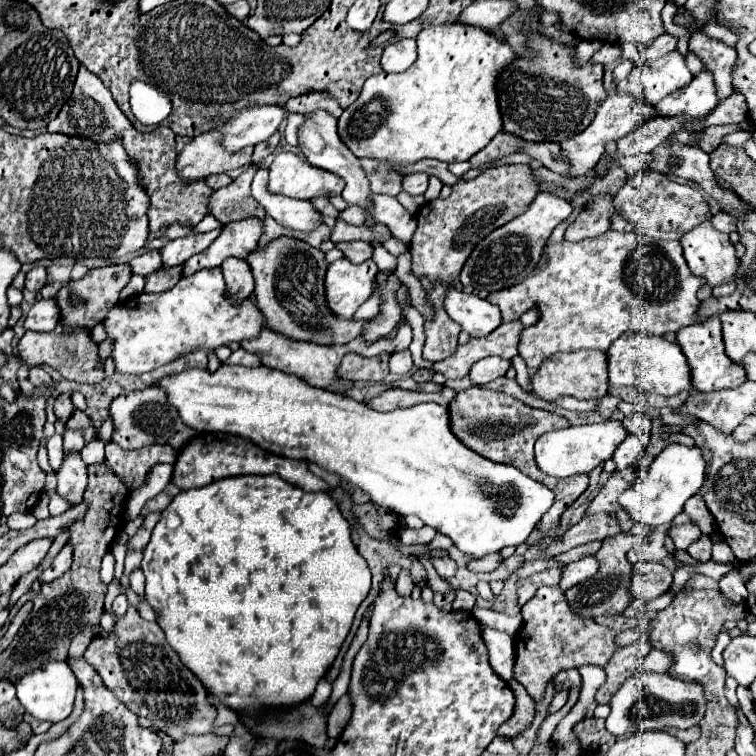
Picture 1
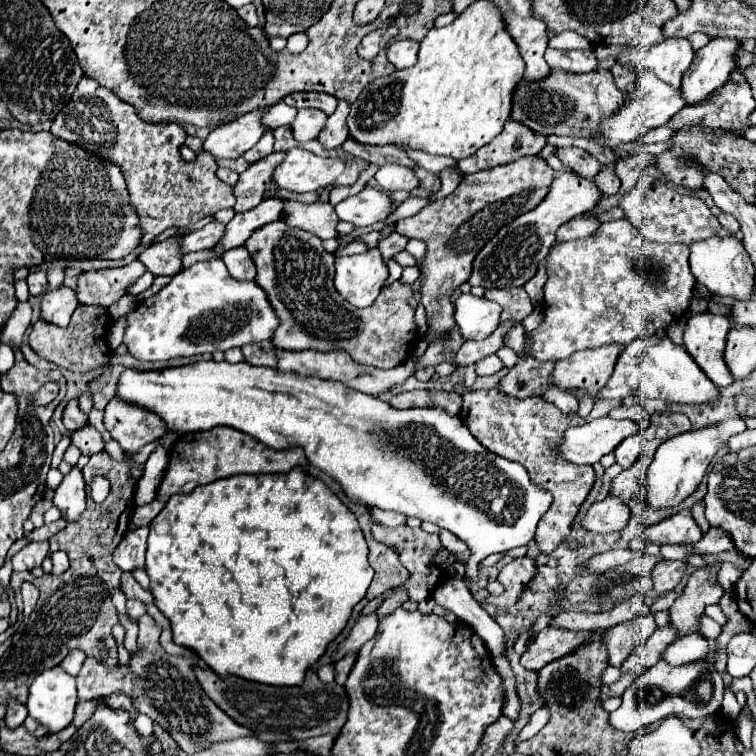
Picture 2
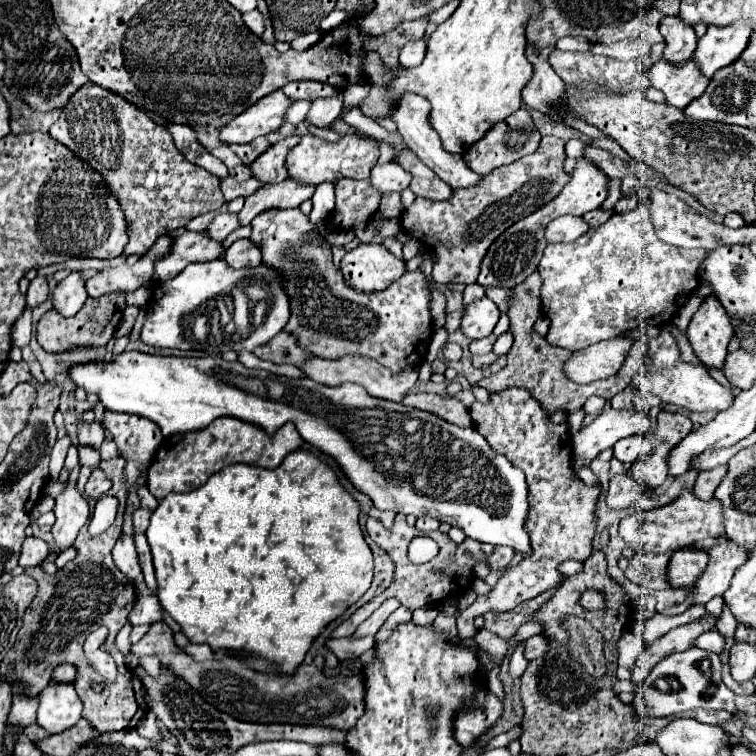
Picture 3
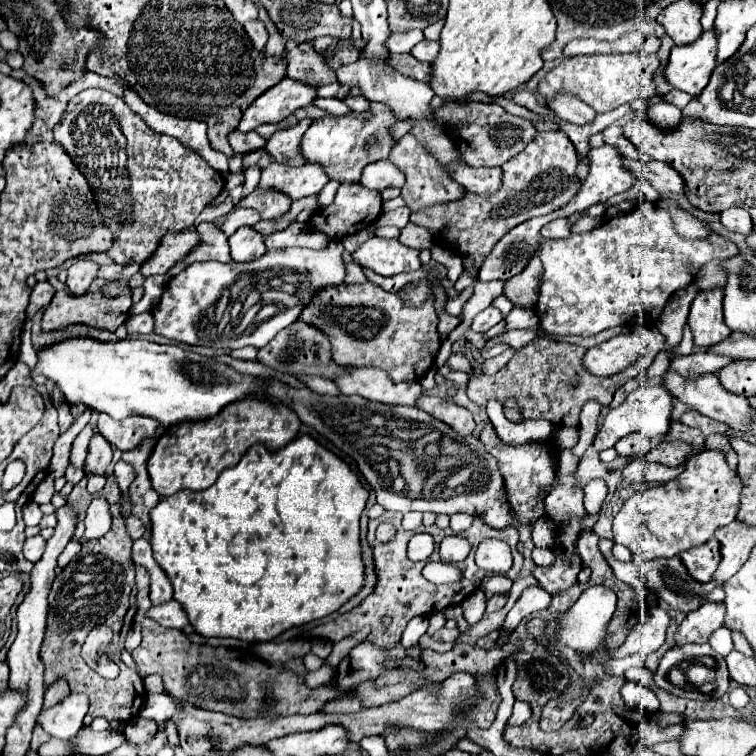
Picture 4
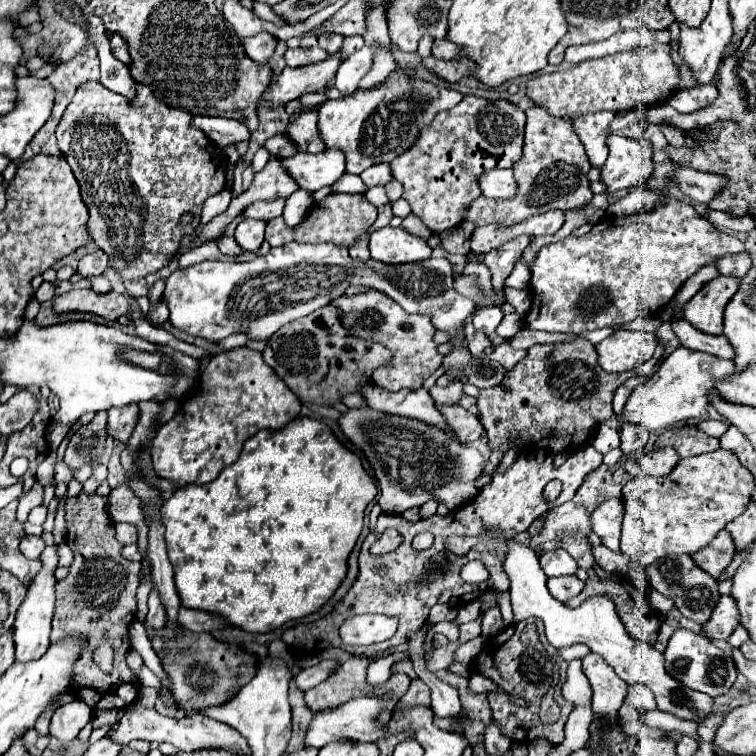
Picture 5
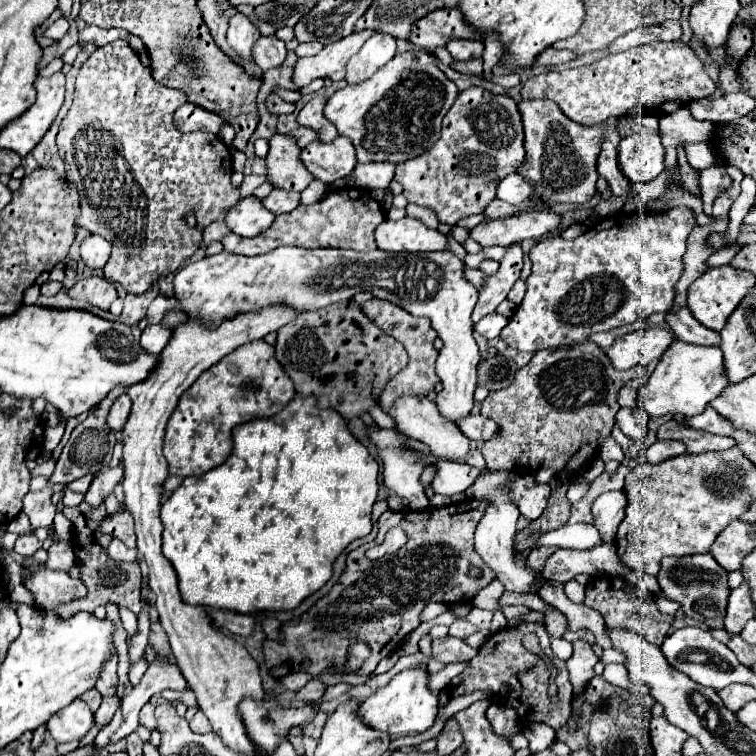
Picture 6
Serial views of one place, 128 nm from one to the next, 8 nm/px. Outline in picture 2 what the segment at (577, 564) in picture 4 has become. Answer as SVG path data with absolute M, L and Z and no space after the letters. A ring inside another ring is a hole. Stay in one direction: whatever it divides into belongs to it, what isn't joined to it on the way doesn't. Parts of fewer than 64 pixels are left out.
M468 390L462 394L460 420L472 432L472 436L490 452L522 464L532 480L544 484L552 492L554 502L550 510L540 518L536 528L536 542L542 552L552 552L558 544L568 540L570 524L578 514L580 504L586 500L596 476L592 466L570 466L560 464L552 456L552 444L560 444L560 434L564 428L580 426L586 420L578 414L562 414L554 404L544 402L538 396L532 398L512 398L500 390ZM516 558L512 560L512 564L506 564L498 576L498 582L504 586L504 594L500 596L488 596L486 602L494 604L498 608L510 608L516 604L520 592L524 590L524 586L532 580L536 570L534 560L530 558Z

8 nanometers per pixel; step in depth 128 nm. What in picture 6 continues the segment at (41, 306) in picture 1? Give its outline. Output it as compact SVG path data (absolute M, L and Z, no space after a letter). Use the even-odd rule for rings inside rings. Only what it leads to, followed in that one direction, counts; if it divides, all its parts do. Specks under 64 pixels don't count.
M90 236L82 242L80 254L82 254L82 262L88 268L100 270L100 268L104 268L104 264L110 258L110 244L100 236Z

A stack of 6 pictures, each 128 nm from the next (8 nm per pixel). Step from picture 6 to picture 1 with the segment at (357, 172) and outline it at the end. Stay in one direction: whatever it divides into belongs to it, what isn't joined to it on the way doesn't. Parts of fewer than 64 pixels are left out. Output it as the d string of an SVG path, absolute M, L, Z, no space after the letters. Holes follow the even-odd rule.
M416 172L416 174L408 174L402 178L402 190L408 192L410 196L420 196L426 192L428 188L428 174L426 172Z

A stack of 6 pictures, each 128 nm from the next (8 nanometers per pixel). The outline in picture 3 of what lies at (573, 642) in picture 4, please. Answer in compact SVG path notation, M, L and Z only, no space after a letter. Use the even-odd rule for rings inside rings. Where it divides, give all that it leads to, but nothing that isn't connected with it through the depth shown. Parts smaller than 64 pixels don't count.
M586 592L582 594L580 604L588 610L598 610L598 608L604 608L604 596L600 596L600 592Z

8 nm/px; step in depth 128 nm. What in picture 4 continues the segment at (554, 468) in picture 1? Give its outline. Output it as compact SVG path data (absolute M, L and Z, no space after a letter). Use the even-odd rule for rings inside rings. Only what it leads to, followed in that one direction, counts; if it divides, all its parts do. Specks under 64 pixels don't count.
M652 384L648 388L638 388L634 390L624 404L620 404L618 408L612 408L602 422L602 428L598 430L596 438L594 438L594 448L606 450L610 446L614 446L622 436L632 434L632 432L640 432L646 438L654 438L654 436L664 436L670 428L670 414L672 414L672 396L668 396L668 390L662 384ZM602 479L590 481L584 488L584 507L587 513L597 514L608 493L607 484Z

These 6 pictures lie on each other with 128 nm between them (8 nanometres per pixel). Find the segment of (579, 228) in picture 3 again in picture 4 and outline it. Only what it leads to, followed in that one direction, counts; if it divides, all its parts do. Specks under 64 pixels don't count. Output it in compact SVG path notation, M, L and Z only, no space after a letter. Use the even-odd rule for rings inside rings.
M558 218L558 220L548 222L542 228L542 236L544 238L552 238L552 240L562 240L562 238L568 238L572 234L570 228L572 228L572 224L568 222L568 218Z

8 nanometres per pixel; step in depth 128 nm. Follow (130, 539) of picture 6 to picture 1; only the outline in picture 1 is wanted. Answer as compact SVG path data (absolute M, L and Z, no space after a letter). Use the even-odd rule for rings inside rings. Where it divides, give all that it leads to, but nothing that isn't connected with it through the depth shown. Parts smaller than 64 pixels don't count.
M160 492L160 494L156 494L154 498L150 498L150 500L144 504L142 516L146 516L146 512L162 512L170 502L172 502L172 496L168 496L166 492Z

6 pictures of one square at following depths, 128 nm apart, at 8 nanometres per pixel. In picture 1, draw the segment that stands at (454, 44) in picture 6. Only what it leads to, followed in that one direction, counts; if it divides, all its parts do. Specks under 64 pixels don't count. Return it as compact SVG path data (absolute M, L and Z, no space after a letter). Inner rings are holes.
M400 40L390 44L382 58L380 66L384 72L404 72L416 60L416 40Z

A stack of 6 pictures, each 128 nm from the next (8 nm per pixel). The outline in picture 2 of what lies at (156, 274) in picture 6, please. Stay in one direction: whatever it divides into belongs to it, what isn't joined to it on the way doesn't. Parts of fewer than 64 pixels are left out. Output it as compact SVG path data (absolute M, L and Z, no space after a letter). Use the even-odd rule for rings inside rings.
M84 76L78 82L70 102L54 118L50 132L62 140L70 140L70 144L86 148L86 150L94 152L96 156L120 166L124 180L128 184L130 204L136 208L136 212L140 216L140 228L144 232L142 246L152 244L168 228L184 228L184 226L194 224L206 216L212 216L214 212L218 212L222 208L232 208L232 204L236 202L232 196L232 188L228 184L224 184L222 180L218 180L218 176L216 176L218 166L216 166L216 160L212 160L212 156L202 152L202 156L198 156L194 162L186 162L180 156L180 144L184 142L186 132L178 124L142 122L130 104L124 104L116 94L112 94L108 88L100 86L96 80L92 80L88 76Z

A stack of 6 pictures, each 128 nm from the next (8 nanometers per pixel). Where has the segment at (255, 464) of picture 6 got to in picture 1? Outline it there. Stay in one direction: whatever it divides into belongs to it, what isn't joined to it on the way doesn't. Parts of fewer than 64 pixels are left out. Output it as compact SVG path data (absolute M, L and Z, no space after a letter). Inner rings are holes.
M276 474L268 476L232 476L216 480L202 488L180 492L161 513L160 522L154 526L152 538L144 548L142 572L146 576L146 600L156 612L156 622L164 630L172 650L180 656L186 668L202 682L206 692L220 704L242 716L244 724L252 728L262 710L292 708L312 698L318 680L326 676L326 670L334 664L354 620L354 614L370 590L370 570L366 560L358 554L350 540L350 528L340 514L336 502L326 492L306 494L300 488L284 482Z

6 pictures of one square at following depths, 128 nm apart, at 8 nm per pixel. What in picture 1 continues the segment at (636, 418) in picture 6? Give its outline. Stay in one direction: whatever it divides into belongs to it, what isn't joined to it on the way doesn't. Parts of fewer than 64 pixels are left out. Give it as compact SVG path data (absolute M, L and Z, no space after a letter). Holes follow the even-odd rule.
M628 434L626 440L616 448L612 460L616 464L618 470L626 470L628 466L632 466L636 462L636 458L644 452L644 444L640 444L640 440L636 440L636 436Z

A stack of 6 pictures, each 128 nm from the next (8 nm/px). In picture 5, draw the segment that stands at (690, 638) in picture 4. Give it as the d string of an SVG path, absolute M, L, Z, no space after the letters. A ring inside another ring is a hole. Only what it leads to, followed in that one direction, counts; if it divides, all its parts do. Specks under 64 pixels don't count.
M720 596L708 622L702 624L700 634L706 636L708 640L726 640L726 636L730 636L732 628L736 626L738 626L738 616L736 616L736 604L732 602L732 596Z

